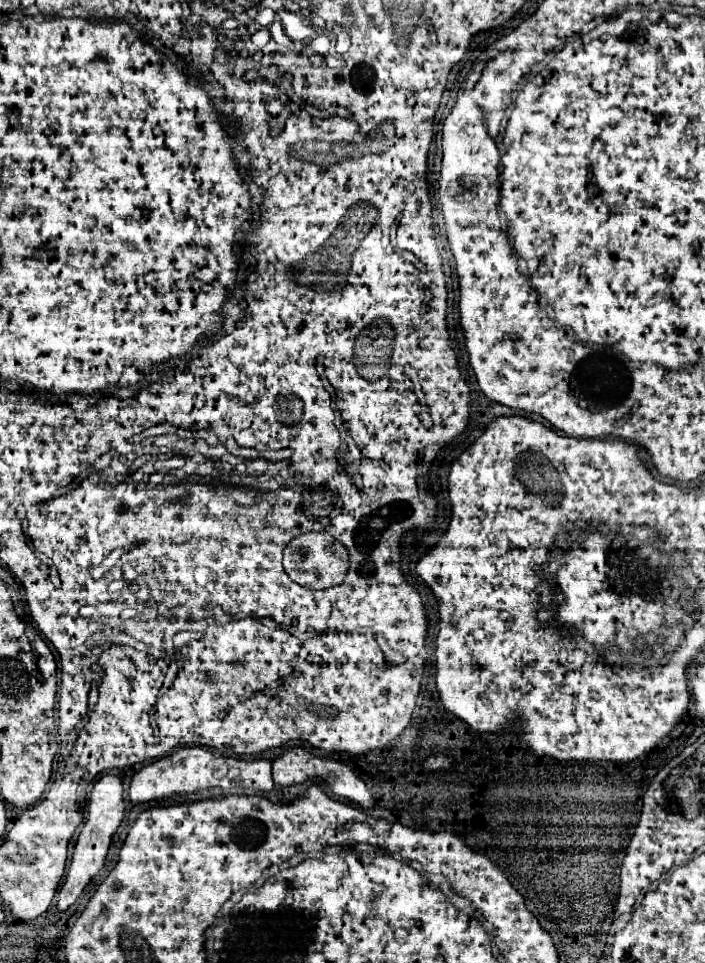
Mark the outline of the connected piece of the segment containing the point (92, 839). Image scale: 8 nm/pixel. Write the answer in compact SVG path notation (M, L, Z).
M104 775L102 779L96 781L92 793L90 793L90 801L88 801L88 811L86 811L86 821L82 825L82 831L78 835L78 841L74 845L74 853L72 853L72 861L68 865L64 883L58 889L56 895L56 907L60 911L66 911L76 899L78 895L84 891L84 887L90 883L90 879L94 875L98 875L98 871L104 865L112 835L116 833L120 821L124 817L124 789L122 789L122 781L116 775Z

